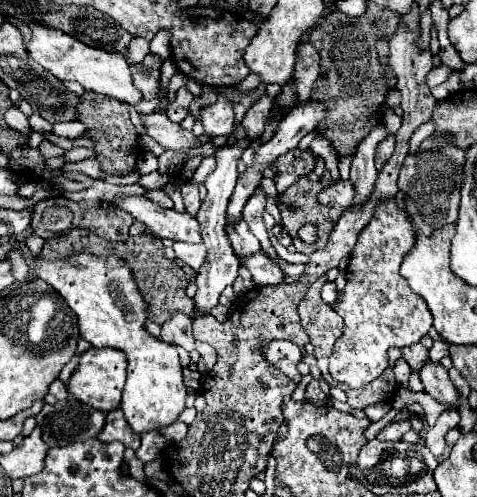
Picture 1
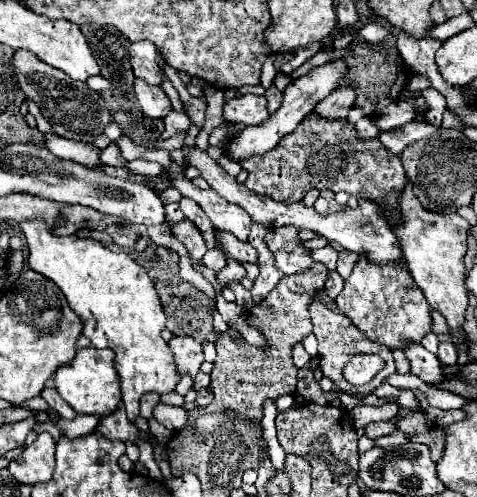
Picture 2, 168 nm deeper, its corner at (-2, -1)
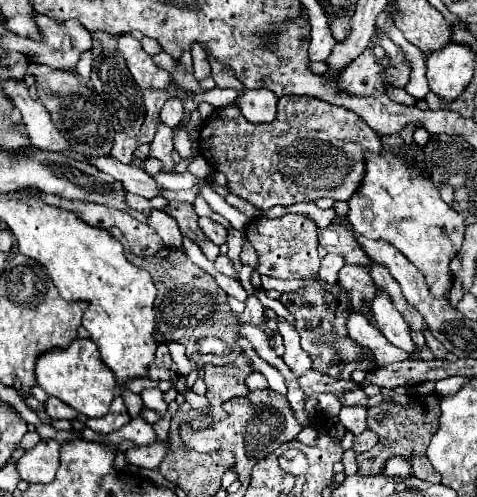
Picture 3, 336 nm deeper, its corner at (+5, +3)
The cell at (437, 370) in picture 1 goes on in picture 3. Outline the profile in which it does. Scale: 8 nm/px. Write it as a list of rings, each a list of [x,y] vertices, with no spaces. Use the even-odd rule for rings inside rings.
[[[376,292],[374,300],[372,300],[372,314],[374,320],[378,322],[382,334],[398,348],[406,350],[410,356],[414,356],[416,352],[416,344],[410,338],[410,326],[406,324],[404,316],[396,310],[396,306],[392,304],[392,298],[386,292]]]

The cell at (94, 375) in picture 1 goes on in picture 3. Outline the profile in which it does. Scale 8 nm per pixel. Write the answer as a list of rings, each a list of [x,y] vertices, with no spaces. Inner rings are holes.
[[[76,338],[68,348],[52,348],[52,352],[40,354],[36,360],[36,382],[48,396],[56,396],[88,418],[102,418],[108,412],[116,390],[116,376],[104,364],[98,346],[86,338]]]

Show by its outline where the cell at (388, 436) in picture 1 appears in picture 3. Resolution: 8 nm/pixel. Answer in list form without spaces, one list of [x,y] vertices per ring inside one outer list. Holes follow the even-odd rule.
[[[344,406],[338,418],[344,424],[344,428],[352,432],[354,436],[366,430],[366,408],[364,406]]]

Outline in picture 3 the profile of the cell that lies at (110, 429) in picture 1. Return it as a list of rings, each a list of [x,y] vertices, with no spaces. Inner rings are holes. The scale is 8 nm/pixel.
[[[116,396],[114,402],[112,402],[112,406],[110,406],[110,412],[106,416],[102,416],[102,418],[88,418],[86,426],[90,430],[98,432],[98,434],[110,434],[110,432],[122,428],[128,422],[130,422],[130,416],[126,412],[126,406],[124,406],[122,398]]]

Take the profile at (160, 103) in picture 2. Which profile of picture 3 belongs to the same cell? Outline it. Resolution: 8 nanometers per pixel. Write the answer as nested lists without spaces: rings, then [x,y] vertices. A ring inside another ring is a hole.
[[[168,100],[160,112],[160,120],[164,120],[164,124],[174,128],[182,120],[182,114],[184,114],[182,102],[180,100]]]

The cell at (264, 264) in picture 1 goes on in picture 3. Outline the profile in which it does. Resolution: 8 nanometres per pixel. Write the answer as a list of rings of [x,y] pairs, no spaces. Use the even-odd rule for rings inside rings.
[[[198,218],[198,226],[206,234],[206,238],[210,238],[214,244],[218,244],[218,246],[226,244],[226,228],[224,226],[216,224],[210,218]]]

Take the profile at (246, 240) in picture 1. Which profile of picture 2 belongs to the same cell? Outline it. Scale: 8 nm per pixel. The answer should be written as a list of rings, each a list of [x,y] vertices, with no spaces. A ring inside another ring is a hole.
[[[175,162],[169,168],[165,168],[165,172],[171,174],[173,186],[177,190],[181,190],[183,196],[193,198],[205,210],[205,214],[209,216],[209,220],[213,222],[215,228],[219,228],[223,232],[231,232],[241,242],[245,242],[249,238],[251,218],[247,216],[247,212],[243,212],[243,208],[223,200],[211,188],[209,190],[201,190],[201,188],[193,186],[191,180],[183,178],[183,170]]]

